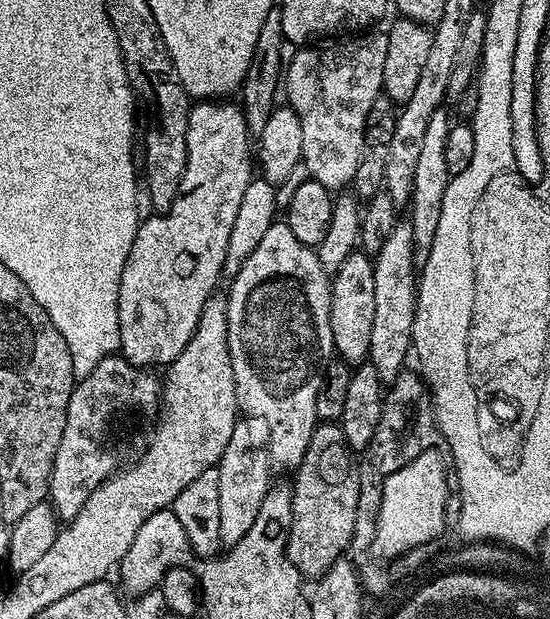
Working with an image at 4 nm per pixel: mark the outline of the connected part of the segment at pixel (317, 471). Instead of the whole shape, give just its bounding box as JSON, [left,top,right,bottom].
[286,424,360,578]

